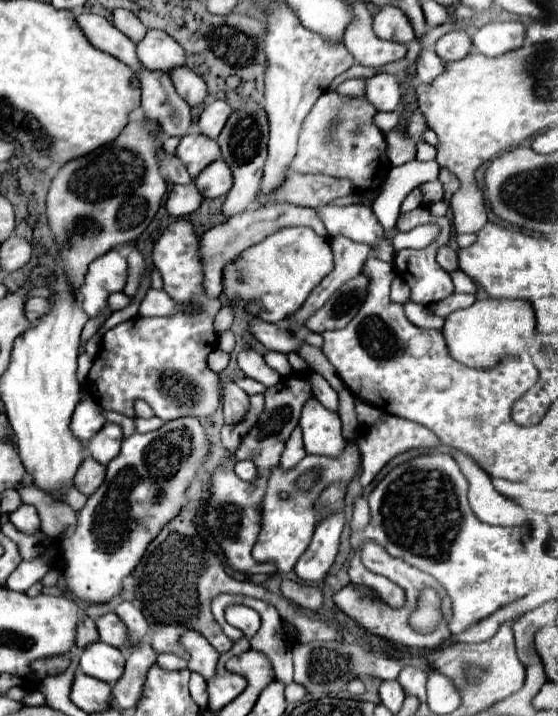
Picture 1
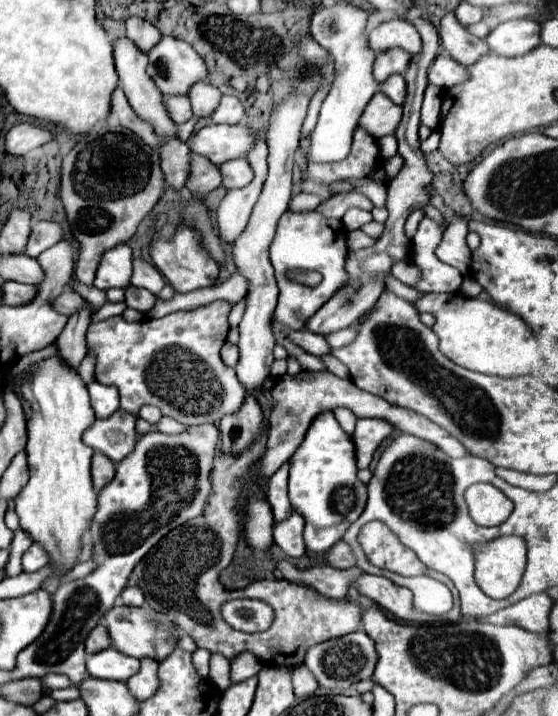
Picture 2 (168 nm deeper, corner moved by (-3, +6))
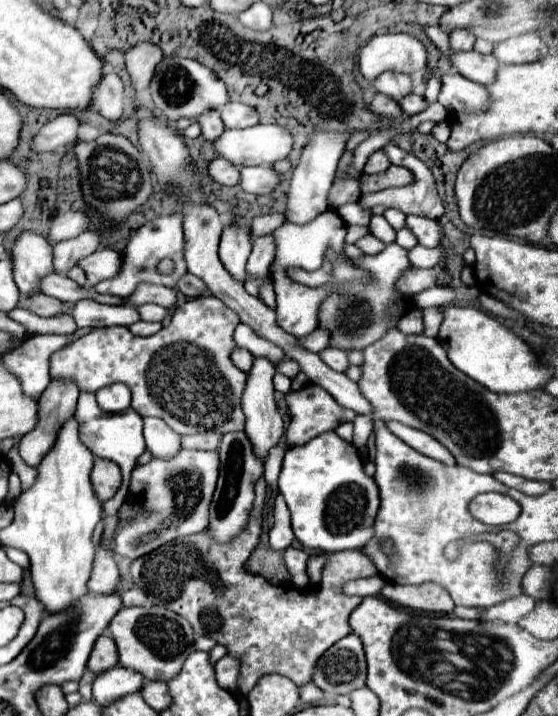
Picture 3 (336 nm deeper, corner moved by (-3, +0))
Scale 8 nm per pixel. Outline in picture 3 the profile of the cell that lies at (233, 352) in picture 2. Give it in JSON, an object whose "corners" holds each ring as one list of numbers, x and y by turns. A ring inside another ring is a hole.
{"corners":[[236,347,234,349,234,353,232,353,232,363,240,369,240,371,250,371,252,369,252,363,254,363,254,355,250,353,250,351,246,351,246,349,240,349,240,347]]}

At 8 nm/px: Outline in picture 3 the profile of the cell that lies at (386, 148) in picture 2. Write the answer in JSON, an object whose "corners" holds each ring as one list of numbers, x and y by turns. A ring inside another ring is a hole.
{"corners":[[390,143,390,145,386,145,386,147,384,147,384,151,386,151,386,155,392,164,401,164,412,171,414,181,412,181,412,185,406,185,406,187,384,189,384,191,378,191,378,193,362,195,362,197,358,199,358,203,360,203,364,209,368,209,370,213,374,213,374,215,382,215,386,209,394,207,394,209,400,209,404,215,420,215,420,217,440,219,440,217,444,215,444,205,442,205,440,195,438,195,434,175,432,175,432,171,426,167,426,163,417,157,413,157,413,154,403,151,398,147,398,145,392,145,392,143]]}

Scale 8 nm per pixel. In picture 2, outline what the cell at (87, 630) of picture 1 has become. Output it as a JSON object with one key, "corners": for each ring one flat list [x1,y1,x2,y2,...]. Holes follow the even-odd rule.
{"corners":[[98,625,92,629,92,633,88,635,86,639,86,651,88,653,96,653,96,651,102,651,110,645,110,639,108,639,108,631,104,625]]}

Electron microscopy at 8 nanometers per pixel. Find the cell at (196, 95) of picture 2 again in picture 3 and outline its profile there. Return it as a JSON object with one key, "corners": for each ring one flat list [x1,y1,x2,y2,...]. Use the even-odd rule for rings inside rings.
{"corners":[[218,111,204,113,204,117,198,117,198,123,200,123,200,127,202,127,202,135,204,135,208,141,216,141,216,139,222,135,222,131,224,131,224,123,222,123]]}

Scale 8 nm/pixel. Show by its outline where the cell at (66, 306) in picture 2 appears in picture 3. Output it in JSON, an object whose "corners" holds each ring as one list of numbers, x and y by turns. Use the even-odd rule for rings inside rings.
{"corners":[[92,299,78,301,72,309,72,317,78,323,78,327,110,327,110,325,132,325,140,321,140,313,136,307,130,305,100,305]]}

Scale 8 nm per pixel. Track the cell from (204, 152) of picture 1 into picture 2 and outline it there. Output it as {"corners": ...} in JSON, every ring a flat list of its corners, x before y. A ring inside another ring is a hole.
{"corners":[[206,125,190,137,188,147,192,153,220,165,224,161,244,157,248,147,252,147,252,135,246,125]]}

